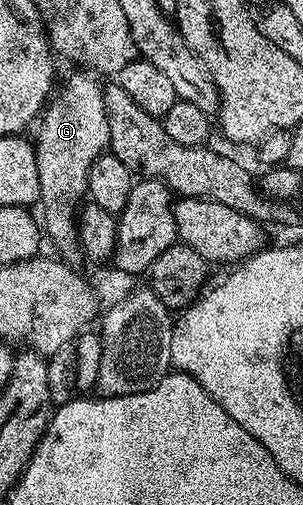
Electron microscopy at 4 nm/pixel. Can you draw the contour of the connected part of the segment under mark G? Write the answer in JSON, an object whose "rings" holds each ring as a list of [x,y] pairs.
{"rings":[[[74,71],[70,78],[49,98],[40,117],[34,158],[38,164],[40,221],[44,233],[59,249],[67,262],[77,262],[78,214],[88,193],[88,175],[96,158],[110,148],[108,115],[104,107],[103,82],[93,72]]]}

